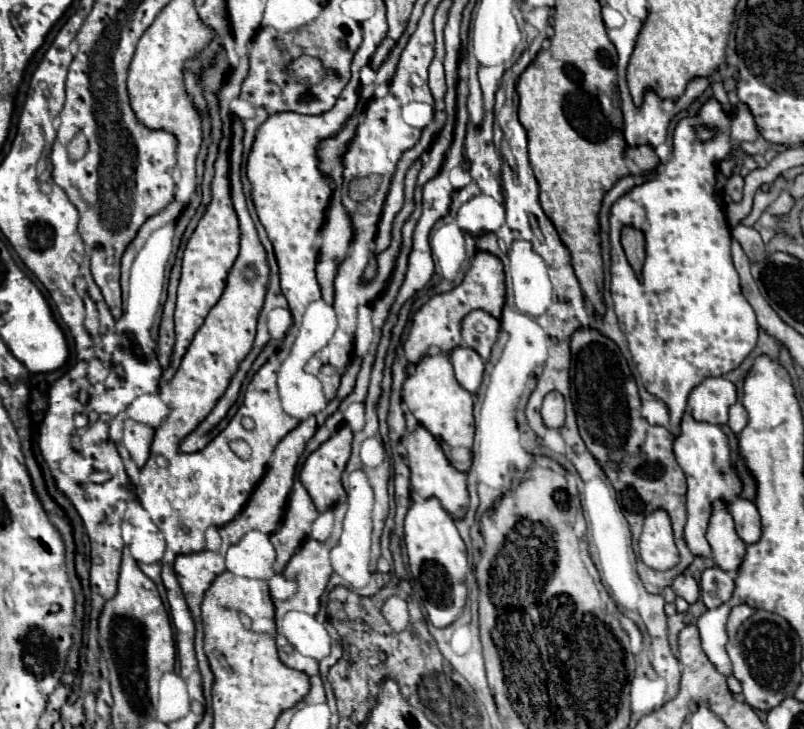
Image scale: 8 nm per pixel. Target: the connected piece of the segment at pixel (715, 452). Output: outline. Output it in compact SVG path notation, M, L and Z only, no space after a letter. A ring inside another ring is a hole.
M686 412L680 422L680 434L676 436L676 442L674 442L674 454L688 482L688 522L684 528L684 538L694 556L708 558L712 550L704 536L706 536L706 528L712 512L712 502L718 498L730 502L734 496L740 494L740 482L730 464L728 440L720 430L720 426L698 422L690 416L690 412Z

